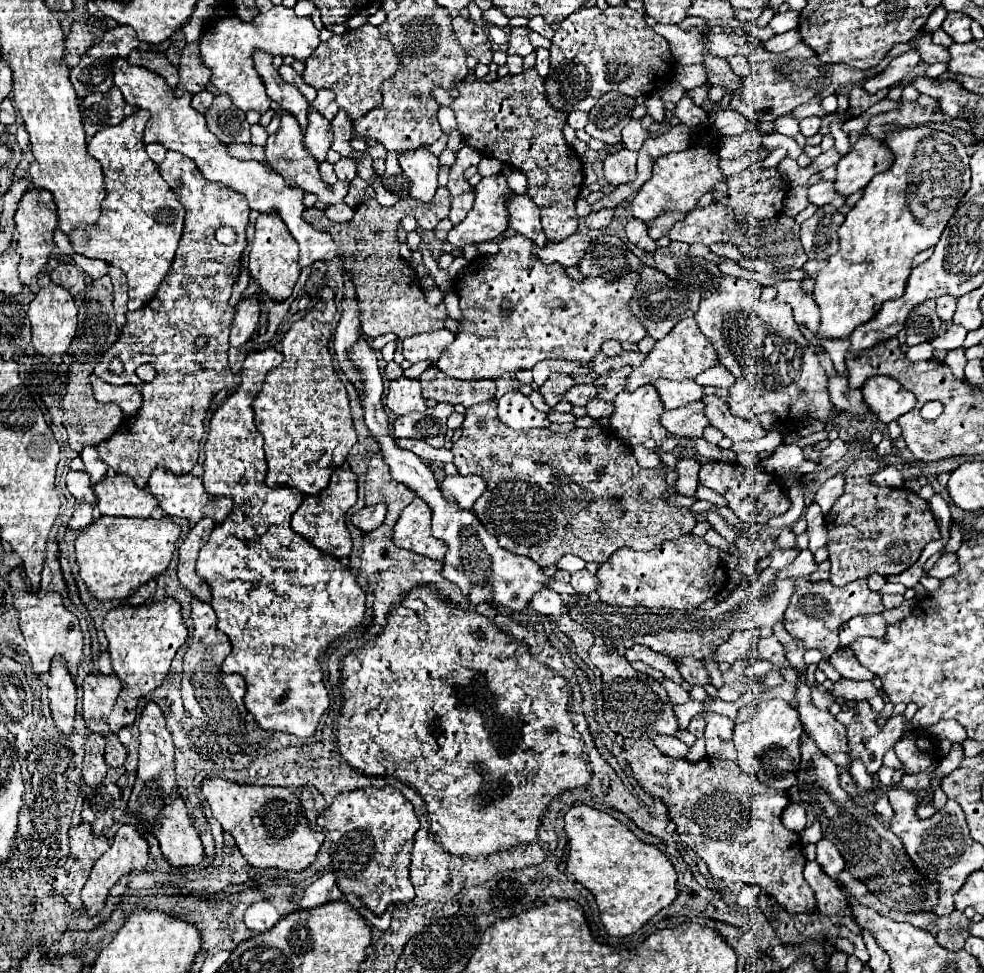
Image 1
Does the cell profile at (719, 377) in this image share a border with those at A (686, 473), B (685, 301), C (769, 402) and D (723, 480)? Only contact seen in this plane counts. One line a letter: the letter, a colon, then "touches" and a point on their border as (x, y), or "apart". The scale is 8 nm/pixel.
A: apart
B: apart
C: touches (730, 372)
D: apart

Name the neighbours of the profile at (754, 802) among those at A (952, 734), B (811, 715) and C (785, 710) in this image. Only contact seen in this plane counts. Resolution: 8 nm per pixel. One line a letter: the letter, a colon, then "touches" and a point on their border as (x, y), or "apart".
A: apart
B: apart
C: touches (759, 779)

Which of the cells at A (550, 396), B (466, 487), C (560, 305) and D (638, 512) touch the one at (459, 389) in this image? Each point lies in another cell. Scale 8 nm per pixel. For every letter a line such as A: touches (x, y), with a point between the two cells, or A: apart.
A: apart
B: apart
C: touches (460, 379)
D: touches (480, 403)

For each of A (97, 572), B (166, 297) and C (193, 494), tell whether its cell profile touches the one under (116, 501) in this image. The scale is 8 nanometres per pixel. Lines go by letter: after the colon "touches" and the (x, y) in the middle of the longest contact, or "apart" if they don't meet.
A: touches (126, 516)
B: touches (130, 478)
C: touches (153, 495)

